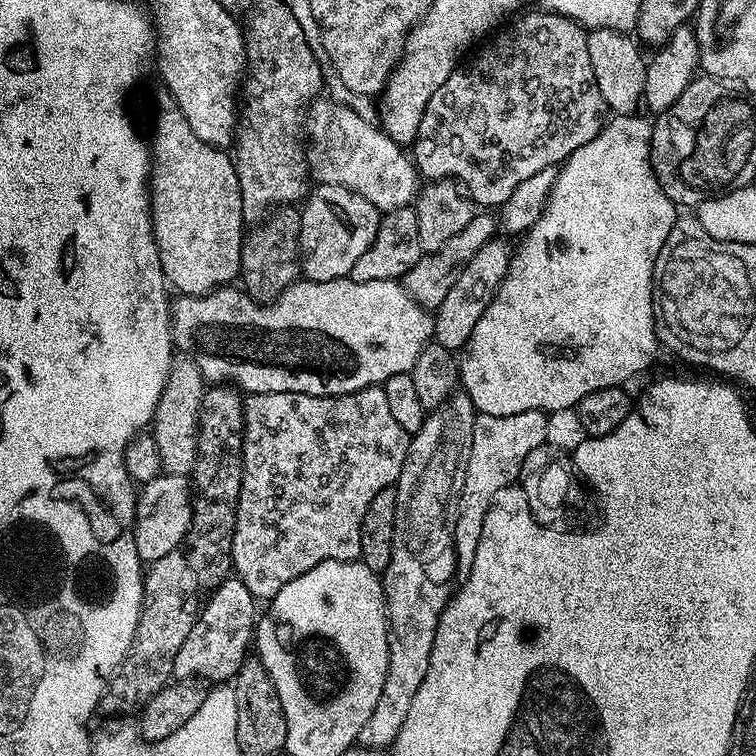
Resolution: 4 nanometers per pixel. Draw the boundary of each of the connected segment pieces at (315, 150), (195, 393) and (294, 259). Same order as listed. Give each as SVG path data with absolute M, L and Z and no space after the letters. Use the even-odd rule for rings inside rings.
M324 99L313 100L306 117L306 159L311 175L321 184L346 186L362 194L362 198L374 202L374 206L382 214L409 207L422 187L422 177L417 172L409 153L401 145L394 143L384 133L383 127L375 123L372 125L367 120L369 118L367 115L354 111L347 103L339 104L336 100Z
M182 351L172 357L166 386L158 398L158 406L152 415L150 431L160 455L161 469L167 474L188 476L196 461L196 423L202 406L206 381L198 370L196 361Z
M280 206L264 217L259 224L249 227L244 234L244 245L240 251L240 275L243 291L253 300L271 302L295 284L300 270L300 208Z

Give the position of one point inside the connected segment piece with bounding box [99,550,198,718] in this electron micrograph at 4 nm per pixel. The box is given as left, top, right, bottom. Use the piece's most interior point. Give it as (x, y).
(169, 611)

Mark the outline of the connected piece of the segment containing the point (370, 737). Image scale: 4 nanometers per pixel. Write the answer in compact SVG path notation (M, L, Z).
M457 390L438 407L425 415L422 426L411 437L408 457L402 466L400 479L396 481L396 513L394 514L394 550L390 550L390 566L382 573L384 602L388 610L388 665L386 682L382 685L382 695L374 705L374 714L362 726L358 744L361 748L391 749L398 738L398 730L406 720L410 702L426 678L426 666L430 666L430 650L434 642L436 627L442 610L448 605L454 591L451 584L456 570L456 523L458 522L458 502L462 486L466 482L466 470L470 462L474 422L478 413L471 397L464 390Z

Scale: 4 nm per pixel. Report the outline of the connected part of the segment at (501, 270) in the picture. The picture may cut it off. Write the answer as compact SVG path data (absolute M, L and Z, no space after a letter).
M493 238L488 241L474 258L464 261L464 269L458 274L454 286L450 286L450 294L442 298L440 307L434 312L434 340L435 343L446 346L453 350L460 350L465 347L474 334L474 326L478 326L478 318L486 314L486 306L494 298L498 286L508 273L508 264L512 261L512 252L508 248L507 239Z

